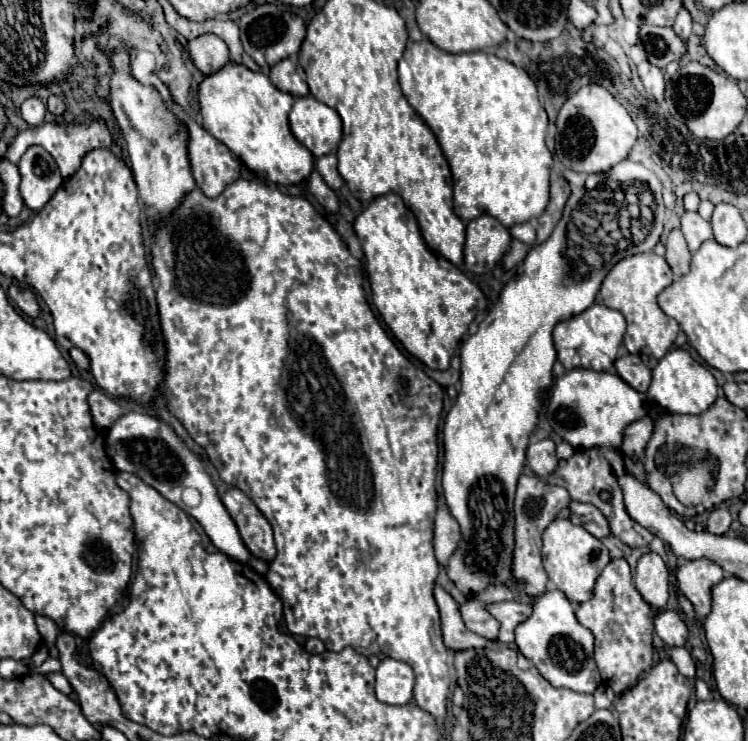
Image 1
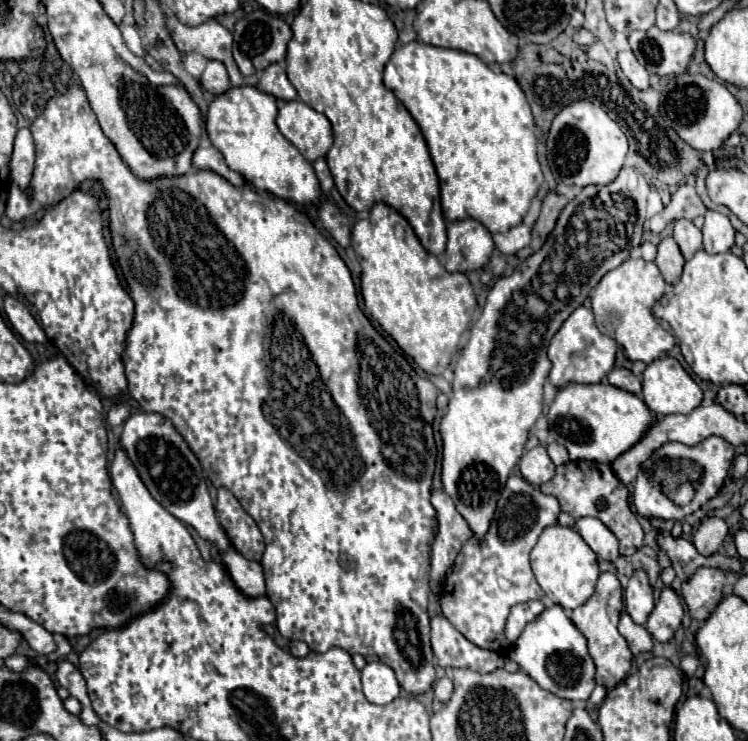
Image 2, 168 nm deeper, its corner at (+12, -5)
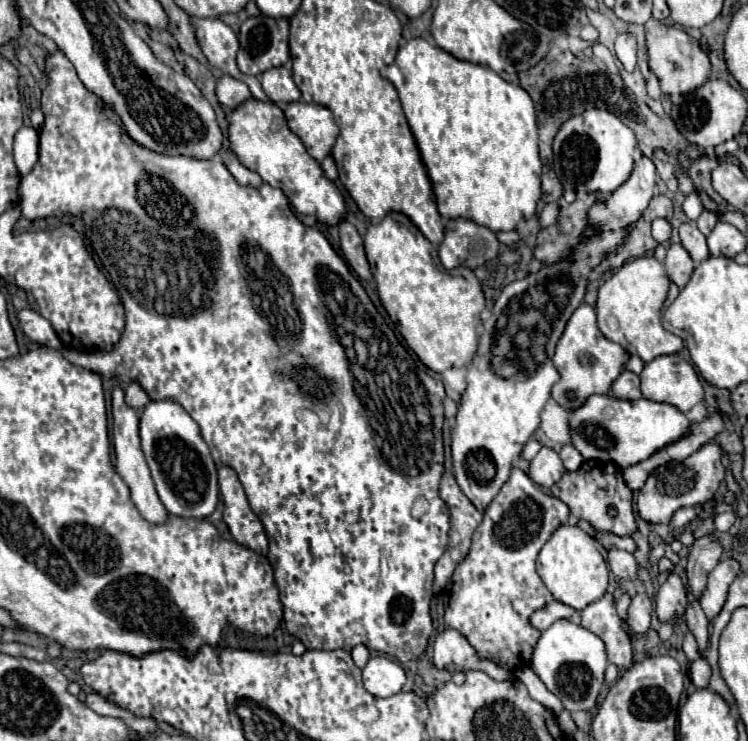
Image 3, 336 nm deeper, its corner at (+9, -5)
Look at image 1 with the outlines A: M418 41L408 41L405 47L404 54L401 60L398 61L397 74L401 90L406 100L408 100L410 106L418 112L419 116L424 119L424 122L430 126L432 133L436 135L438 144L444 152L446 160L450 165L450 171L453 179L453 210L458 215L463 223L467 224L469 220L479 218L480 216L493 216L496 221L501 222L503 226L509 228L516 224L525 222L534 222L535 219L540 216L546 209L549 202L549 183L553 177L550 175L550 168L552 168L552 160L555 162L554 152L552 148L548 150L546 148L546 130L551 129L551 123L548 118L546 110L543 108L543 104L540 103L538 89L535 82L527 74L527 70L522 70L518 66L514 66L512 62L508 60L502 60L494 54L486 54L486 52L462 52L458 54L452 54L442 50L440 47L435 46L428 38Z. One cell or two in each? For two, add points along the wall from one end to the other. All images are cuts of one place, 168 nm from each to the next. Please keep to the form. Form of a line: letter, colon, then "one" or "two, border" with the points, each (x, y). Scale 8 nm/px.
A: one

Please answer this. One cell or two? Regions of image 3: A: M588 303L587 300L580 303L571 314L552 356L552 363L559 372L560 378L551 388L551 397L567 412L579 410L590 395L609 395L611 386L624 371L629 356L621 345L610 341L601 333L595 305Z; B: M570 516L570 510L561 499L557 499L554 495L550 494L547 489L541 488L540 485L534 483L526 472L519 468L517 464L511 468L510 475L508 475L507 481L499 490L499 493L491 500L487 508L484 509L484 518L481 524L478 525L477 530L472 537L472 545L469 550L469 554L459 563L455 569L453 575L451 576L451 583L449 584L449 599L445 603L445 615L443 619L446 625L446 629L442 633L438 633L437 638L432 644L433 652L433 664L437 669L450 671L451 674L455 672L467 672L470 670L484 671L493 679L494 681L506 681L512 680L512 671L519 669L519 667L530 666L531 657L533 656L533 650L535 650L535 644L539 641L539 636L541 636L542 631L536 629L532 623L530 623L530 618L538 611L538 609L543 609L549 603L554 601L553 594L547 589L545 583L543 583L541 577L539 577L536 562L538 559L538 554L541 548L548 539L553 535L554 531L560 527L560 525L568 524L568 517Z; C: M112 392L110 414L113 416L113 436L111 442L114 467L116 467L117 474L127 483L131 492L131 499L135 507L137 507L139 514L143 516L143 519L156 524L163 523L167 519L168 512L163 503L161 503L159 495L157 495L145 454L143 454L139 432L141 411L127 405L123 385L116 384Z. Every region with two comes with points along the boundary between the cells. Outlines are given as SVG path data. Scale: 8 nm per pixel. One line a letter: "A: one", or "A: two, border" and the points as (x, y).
A: one
B: two, border (446, 628), (454, 628), (481, 658), (496, 662), (511, 672)
C: one

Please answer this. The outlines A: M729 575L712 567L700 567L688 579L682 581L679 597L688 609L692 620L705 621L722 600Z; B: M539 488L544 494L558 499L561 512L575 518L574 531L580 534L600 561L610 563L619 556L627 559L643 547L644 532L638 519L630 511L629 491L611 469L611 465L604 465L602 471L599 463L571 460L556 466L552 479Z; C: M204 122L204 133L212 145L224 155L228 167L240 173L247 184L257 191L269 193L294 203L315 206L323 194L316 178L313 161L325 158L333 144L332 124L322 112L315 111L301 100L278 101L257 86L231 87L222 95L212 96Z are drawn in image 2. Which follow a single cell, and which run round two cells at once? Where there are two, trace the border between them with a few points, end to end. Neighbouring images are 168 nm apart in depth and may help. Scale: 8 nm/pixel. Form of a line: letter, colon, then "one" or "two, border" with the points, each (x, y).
A: one
B: two, border (575, 520), (580, 516), (595, 516), (615, 536), (618, 541), (620, 555)
C: two, border (279, 101), (275, 125), (279, 132), (312, 164)

